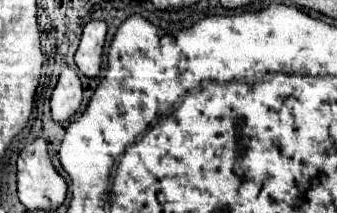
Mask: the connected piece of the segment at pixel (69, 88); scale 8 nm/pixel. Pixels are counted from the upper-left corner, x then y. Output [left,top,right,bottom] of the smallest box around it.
[51,65,83,121]

